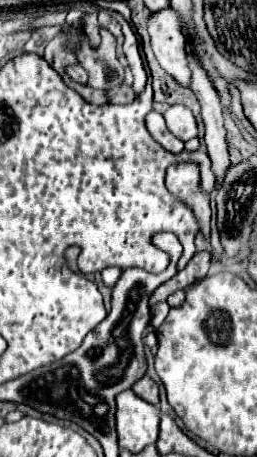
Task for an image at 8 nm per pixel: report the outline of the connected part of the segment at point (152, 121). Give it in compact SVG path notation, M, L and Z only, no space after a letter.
M149 112L147 118L145 118L145 122L147 122L149 134L151 134L151 136L155 138L155 142L159 142L165 150L169 150L169 152L173 152L173 154L183 152L183 142L169 132L169 128L167 128L167 124L165 124L165 118L163 118L159 112Z

